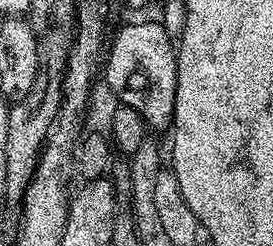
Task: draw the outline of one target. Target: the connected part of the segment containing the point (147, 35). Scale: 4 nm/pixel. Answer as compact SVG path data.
M161 21L130 22L114 34L114 43L105 51L106 86L118 94L121 105L140 112L151 131L171 129L176 108L178 55L175 43Z

